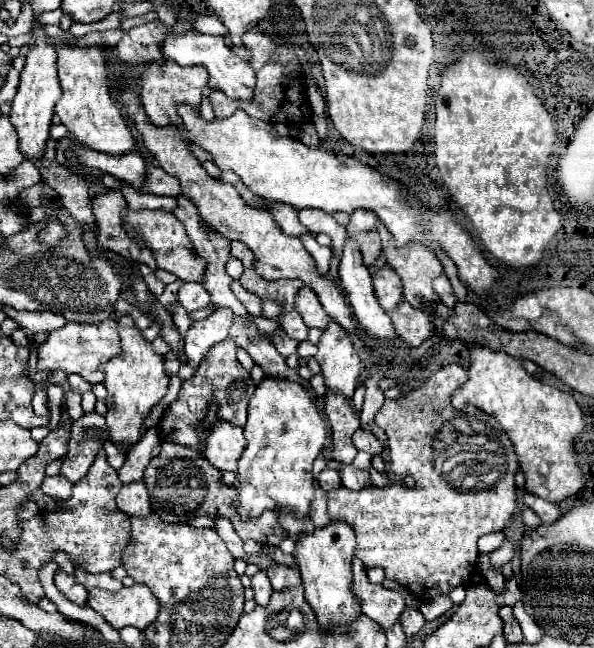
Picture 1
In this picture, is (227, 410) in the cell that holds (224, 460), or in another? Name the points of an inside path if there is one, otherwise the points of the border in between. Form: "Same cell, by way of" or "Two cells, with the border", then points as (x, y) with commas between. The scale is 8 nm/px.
Two cells, with the border (205, 413), (209, 408), (209, 405), (215, 402), (217, 406), (217, 415), (220, 420), (223, 420), (224, 422), (229, 422), (234, 426), (243, 427)

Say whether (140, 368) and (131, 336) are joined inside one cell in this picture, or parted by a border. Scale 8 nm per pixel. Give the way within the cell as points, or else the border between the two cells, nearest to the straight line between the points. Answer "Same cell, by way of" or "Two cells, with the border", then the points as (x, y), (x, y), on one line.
Same cell, by way of (136, 352)

